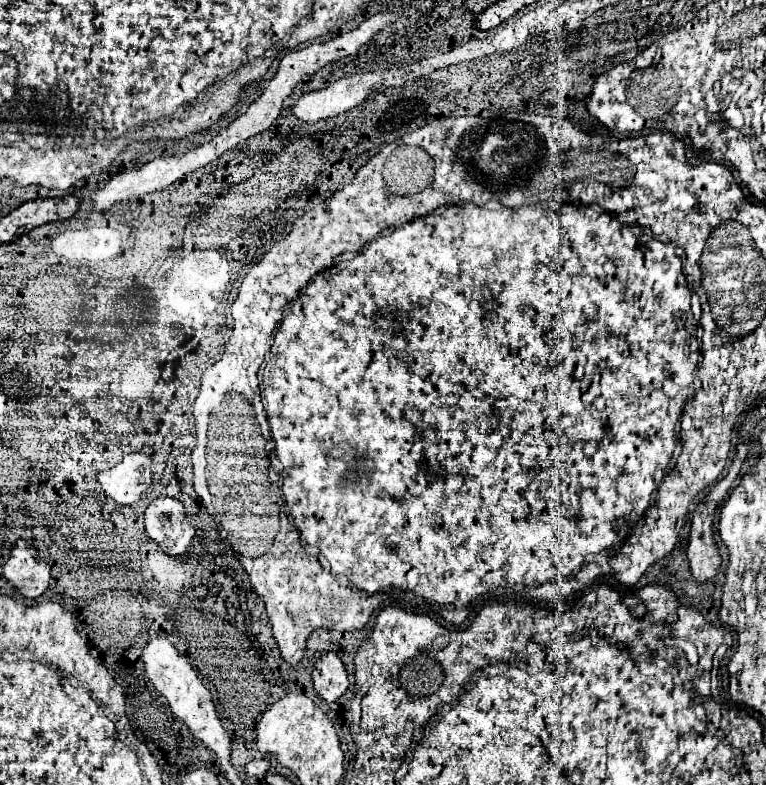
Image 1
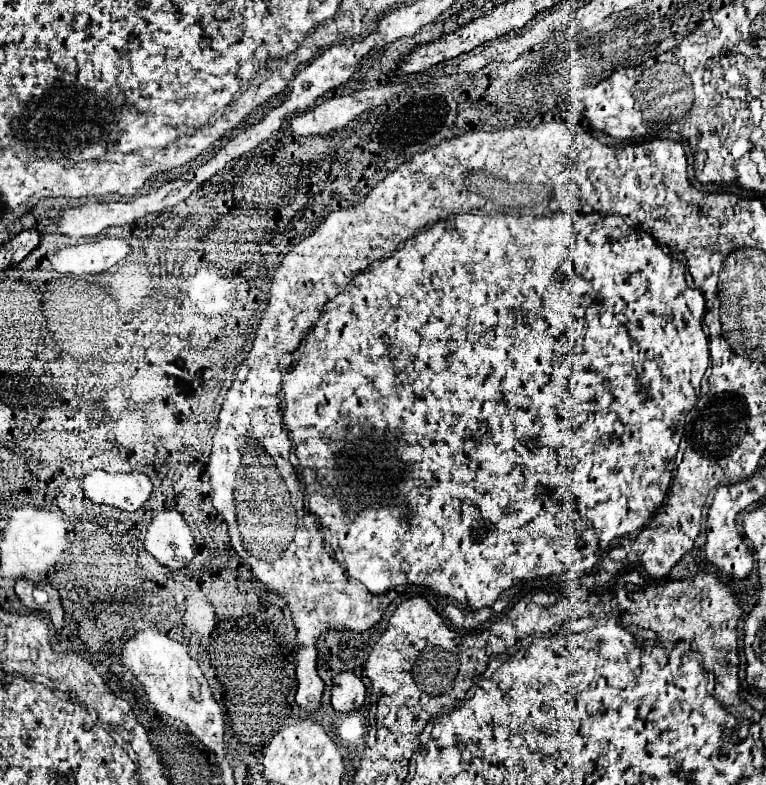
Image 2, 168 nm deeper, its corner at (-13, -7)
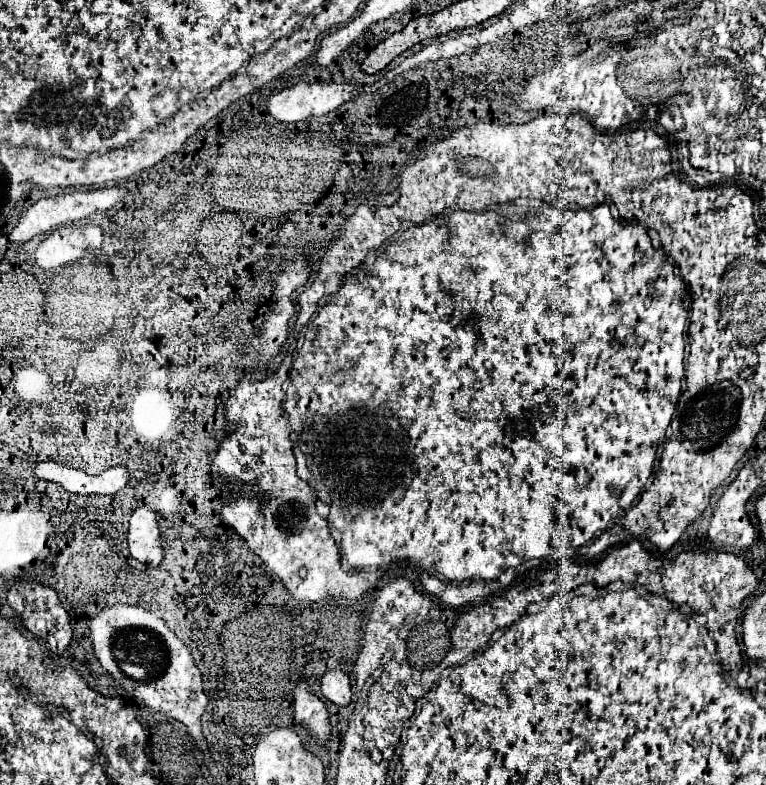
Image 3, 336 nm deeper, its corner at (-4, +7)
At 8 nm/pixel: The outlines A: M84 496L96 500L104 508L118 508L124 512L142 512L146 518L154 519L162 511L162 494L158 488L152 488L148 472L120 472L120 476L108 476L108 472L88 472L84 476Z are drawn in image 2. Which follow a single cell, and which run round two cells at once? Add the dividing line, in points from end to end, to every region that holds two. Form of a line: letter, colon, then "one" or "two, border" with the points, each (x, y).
A: one

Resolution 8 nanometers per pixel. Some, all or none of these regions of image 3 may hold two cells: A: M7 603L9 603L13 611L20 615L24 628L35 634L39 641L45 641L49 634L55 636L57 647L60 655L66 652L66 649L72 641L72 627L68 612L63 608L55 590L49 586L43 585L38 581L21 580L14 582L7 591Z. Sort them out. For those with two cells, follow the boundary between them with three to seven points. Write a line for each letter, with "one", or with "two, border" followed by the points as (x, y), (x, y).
A: one

